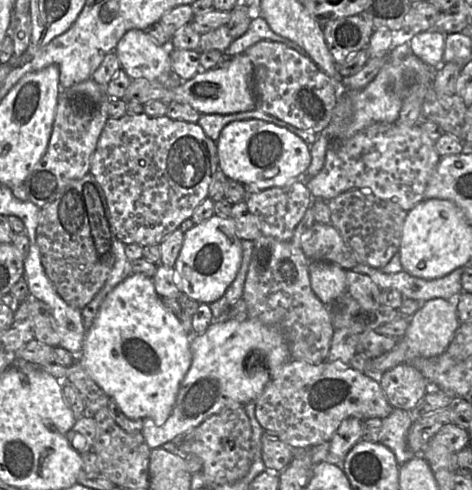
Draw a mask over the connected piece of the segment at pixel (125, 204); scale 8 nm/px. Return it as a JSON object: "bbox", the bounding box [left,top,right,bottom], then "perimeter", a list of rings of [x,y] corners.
{"bbox":[90,112,218,247],"perimeter":[[[144,112],[141,114],[125,114],[119,119],[109,118],[102,130],[90,164],[90,173],[95,177],[105,194],[116,238],[125,245],[138,244],[142,247],[146,245],[160,245],[165,237],[176,230],[184,220],[190,219],[195,208],[208,197],[212,177],[218,169],[216,142],[205,135],[198,123],[175,120],[166,115],[150,117]]]}

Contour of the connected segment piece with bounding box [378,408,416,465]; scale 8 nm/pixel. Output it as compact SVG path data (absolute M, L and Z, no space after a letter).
M394 408L389 416L382 419L382 428L378 443L389 448L398 462L403 465L416 456L407 445L407 433L412 425L410 413L407 410Z

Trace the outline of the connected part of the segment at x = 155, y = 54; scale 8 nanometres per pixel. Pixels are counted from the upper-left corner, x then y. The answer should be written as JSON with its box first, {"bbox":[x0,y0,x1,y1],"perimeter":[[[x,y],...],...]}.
{"bbox":[114,29,183,89],"perimeter":[[[131,29],[123,35],[114,51],[121,69],[132,80],[156,80],[172,89],[183,80],[172,73],[170,50],[170,45],[156,44],[145,31]]]}

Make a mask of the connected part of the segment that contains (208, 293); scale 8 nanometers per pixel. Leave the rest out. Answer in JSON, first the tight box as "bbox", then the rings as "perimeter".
{"bbox":[173,214,241,304],"perimeter":[[[214,214],[206,221],[194,224],[184,233],[182,247],[173,266],[175,285],[180,292],[200,304],[210,304],[221,298],[230,286],[241,259],[241,240],[235,234],[234,221],[230,217]]]}

